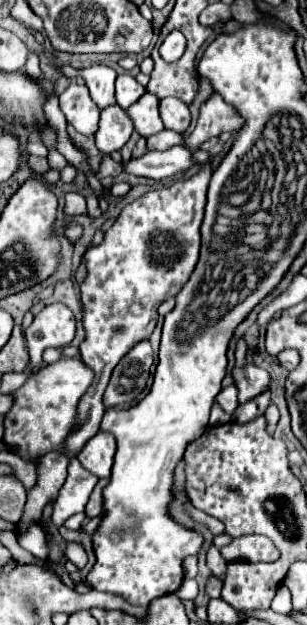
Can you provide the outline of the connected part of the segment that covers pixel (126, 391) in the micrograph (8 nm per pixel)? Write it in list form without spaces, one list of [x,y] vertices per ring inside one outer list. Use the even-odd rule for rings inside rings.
[[[149,339],[139,341],[113,369],[111,381],[105,389],[105,407],[117,407],[133,403],[145,389],[149,379],[149,369],[153,365],[153,351]]]

